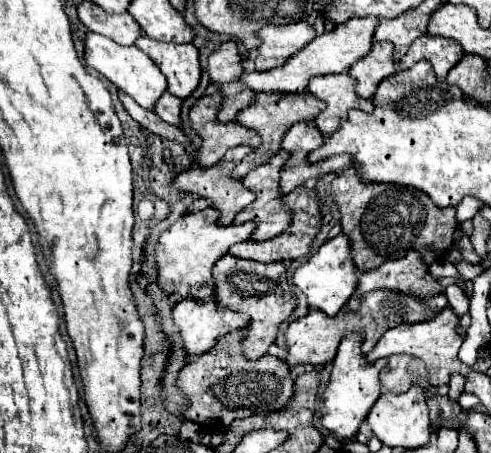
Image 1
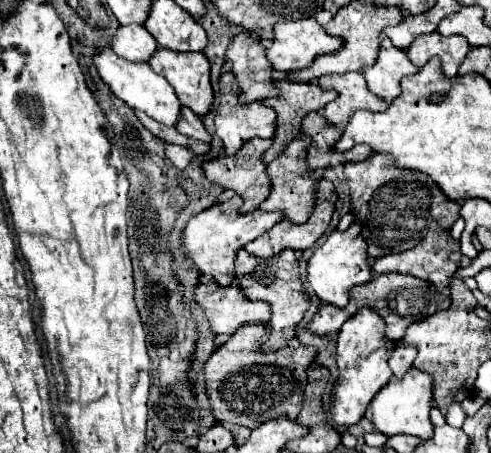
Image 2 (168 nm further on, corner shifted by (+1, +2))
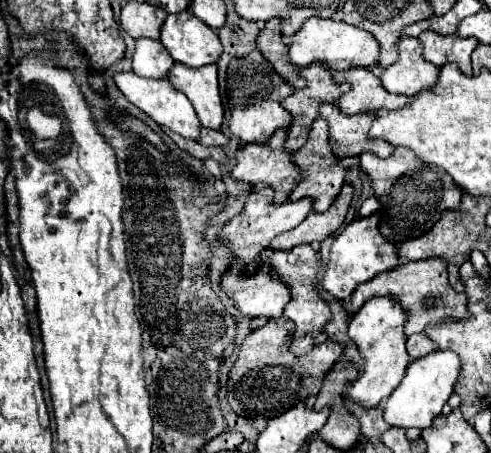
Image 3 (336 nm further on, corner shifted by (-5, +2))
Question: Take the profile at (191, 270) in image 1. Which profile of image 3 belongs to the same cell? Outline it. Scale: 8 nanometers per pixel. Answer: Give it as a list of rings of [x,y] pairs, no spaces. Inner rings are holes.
[[[263,186],[255,192],[251,192],[245,208],[241,214],[237,214],[223,230],[221,234],[227,238],[227,244],[229,248],[235,252],[235,258],[243,260],[249,268],[249,264],[259,264],[259,254],[263,250],[269,248],[271,240],[295,226],[299,226],[307,214],[311,212],[313,208],[313,200],[311,198],[303,198],[303,200],[297,200],[297,202],[283,202],[283,204],[275,204],[273,202],[273,192],[271,188]]]

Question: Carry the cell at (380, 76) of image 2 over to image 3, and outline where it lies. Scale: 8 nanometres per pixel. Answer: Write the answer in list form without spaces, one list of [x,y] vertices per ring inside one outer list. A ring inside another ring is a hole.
[[[409,36],[399,40],[399,60],[387,66],[381,74],[381,82],[387,92],[405,96],[415,96],[421,90],[431,90],[437,78],[439,68],[423,58],[423,44]]]

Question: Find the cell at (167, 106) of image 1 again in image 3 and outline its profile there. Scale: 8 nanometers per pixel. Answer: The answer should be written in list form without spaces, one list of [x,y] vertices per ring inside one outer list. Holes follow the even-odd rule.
[[[201,128],[199,142],[203,146],[225,146],[225,144],[229,144],[229,138],[223,132],[217,132],[217,130],[211,130],[211,128]]]

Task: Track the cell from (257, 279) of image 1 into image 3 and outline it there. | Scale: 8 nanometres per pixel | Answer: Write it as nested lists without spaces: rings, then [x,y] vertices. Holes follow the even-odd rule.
[[[307,244],[295,246],[291,250],[265,250],[261,262],[269,264],[273,268],[273,272],[277,276],[281,276],[281,280],[291,288],[291,302],[285,306],[285,318],[295,322],[295,336],[293,336],[293,344],[291,344],[291,352],[295,356],[301,356],[305,352],[309,352],[315,346],[315,338],[325,330],[327,322],[331,320],[331,308],[327,304],[327,300],[317,292],[315,284],[317,284],[317,270],[321,266],[321,256],[317,250],[313,250]]]

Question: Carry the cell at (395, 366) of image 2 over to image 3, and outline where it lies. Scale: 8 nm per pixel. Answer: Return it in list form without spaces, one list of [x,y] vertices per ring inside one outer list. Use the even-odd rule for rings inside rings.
[[[415,334],[415,336],[407,338],[407,352],[413,360],[423,358],[429,352],[435,352],[435,350],[439,350],[439,346],[433,340],[429,340],[425,334]]]

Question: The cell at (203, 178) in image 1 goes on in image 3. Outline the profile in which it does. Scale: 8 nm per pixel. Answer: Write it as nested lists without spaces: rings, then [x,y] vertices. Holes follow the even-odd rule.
[[[275,130],[275,134],[271,136],[271,140],[267,140],[267,144],[245,144],[239,148],[237,152],[237,166],[233,170],[233,178],[235,180],[243,180],[249,182],[253,186],[257,184],[267,184],[275,190],[275,202],[281,204],[289,198],[289,194],[293,192],[293,188],[297,186],[297,182],[301,182],[301,170],[291,162],[291,154],[285,150],[285,134],[287,130]]]

